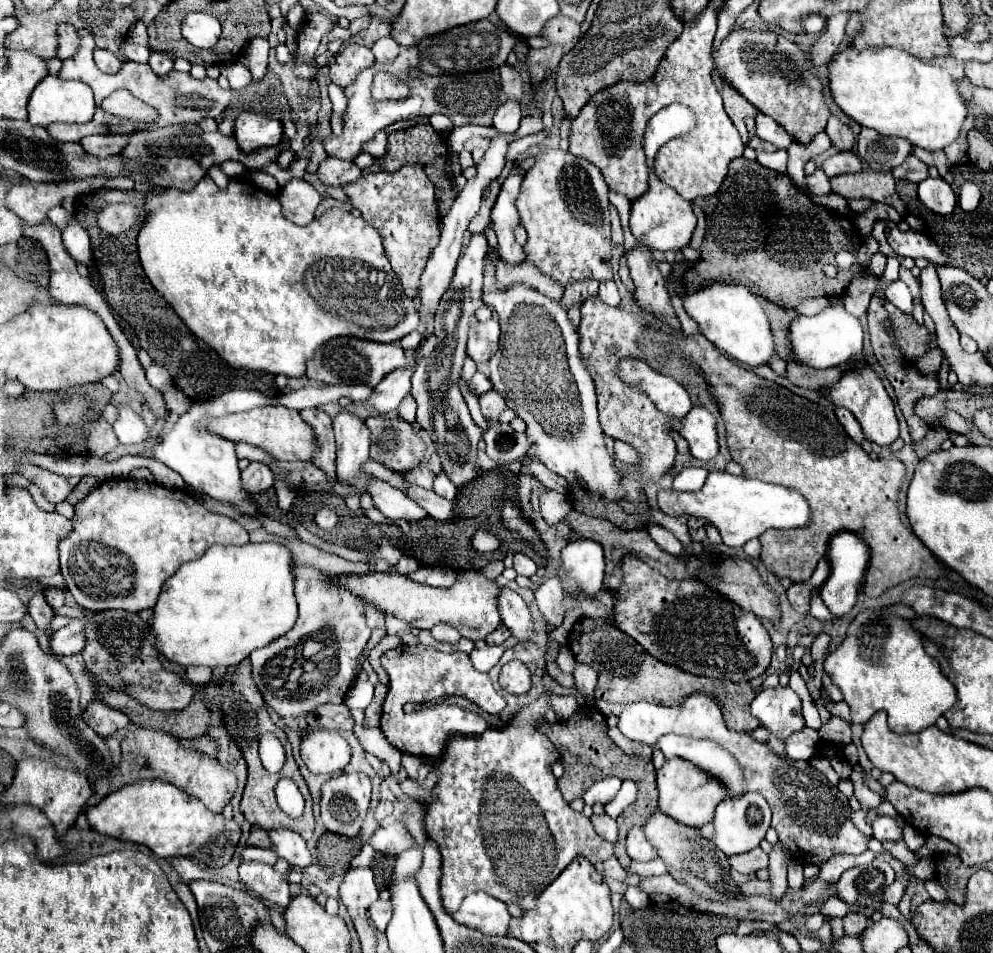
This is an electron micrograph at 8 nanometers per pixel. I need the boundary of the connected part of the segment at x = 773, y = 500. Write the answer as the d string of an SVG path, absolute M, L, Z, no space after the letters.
M712 470L702 486L702 490L696 492L676 492L672 488L660 488L658 490L658 506L668 516L694 516L706 520L710 526L714 526L720 534L726 546L740 548L748 540L758 538L768 528L796 528L804 526L810 520L810 508L804 496L798 492L768 484L744 476L734 476L722 470Z

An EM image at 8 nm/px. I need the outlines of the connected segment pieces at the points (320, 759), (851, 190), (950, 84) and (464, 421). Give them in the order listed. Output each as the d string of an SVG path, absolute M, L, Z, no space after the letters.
M334 730L308 732L300 742L300 754L314 774L330 774L350 762L350 746Z
M860 172L860 174L840 174L830 178L830 188L834 194L854 200L854 198L870 198L874 202L894 206L902 216L906 216L906 206L896 194L894 176L890 172Z
M844 48L838 52L830 64L828 64L828 80L830 80L830 92L838 108L850 116L860 126L868 126L884 136L900 136L910 140L912 146L924 148L924 150L942 150L950 142L958 138L958 132L966 120L966 104L962 102L954 76L940 66L932 66L922 62L916 56L910 56L904 50L898 48Z
M476 234L470 238L464 248L456 274L452 278L450 288L446 290L438 312L434 336L438 340L434 352L428 358L422 358L412 376L412 396L418 402L416 422L434 438L436 452L440 454L442 468L450 474L450 480L456 486L464 486L476 478L476 444L482 438L482 430L474 424L466 400L460 392L460 370L466 360L466 340L468 328L476 322L476 310L482 302L482 272L484 272L484 256L488 254L486 234Z

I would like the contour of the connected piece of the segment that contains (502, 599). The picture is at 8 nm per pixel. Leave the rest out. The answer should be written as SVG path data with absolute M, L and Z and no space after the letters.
M500 588L498 608L500 608L502 622L512 632L512 636L516 636L520 642L530 642L534 636L534 626L530 620L528 606L520 598L520 594L516 594L510 588Z

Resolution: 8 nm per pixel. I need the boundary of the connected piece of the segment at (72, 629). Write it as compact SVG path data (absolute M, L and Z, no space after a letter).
M74 618L68 626L60 628L52 636L52 648L54 654L78 654L84 648L84 624L86 618Z

